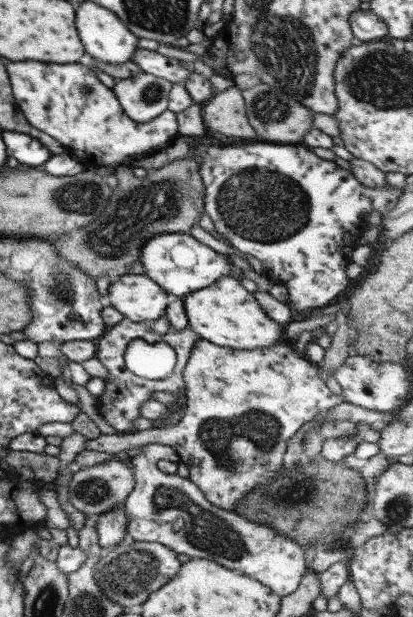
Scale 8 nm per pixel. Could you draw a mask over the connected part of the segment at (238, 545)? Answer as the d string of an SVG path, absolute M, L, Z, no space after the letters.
M147 444L142 445L140 452L127 461L131 471L134 472L134 488L123 503L126 535L134 541L161 544L178 555L211 560L224 568L238 570L242 574L260 580L264 586L272 588L272 592L281 597L296 590L302 575L307 570L304 550L298 544L279 532L273 532L263 524L248 522L245 517L238 516L233 511L210 504L189 479L180 478L177 474L166 474L158 469L155 462L160 459L177 460L177 454L169 446Z

